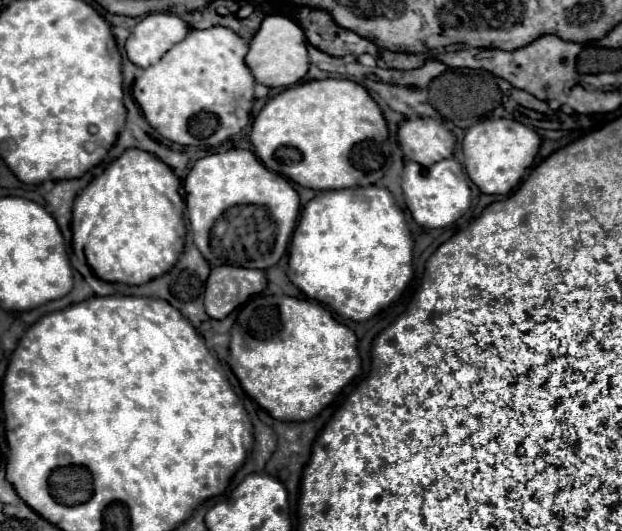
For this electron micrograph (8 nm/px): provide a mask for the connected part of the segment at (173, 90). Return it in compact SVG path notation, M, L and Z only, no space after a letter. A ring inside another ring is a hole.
M210 27L210 29L204 29L204 31L192 29L188 33L188 37L182 39L178 45L174 45L158 63L154 63L148 69L144 69L144 73L134 83L134 91L132 91L134 99L138 101L138 105L140 105L142 113L144 113L144 117L146 117L146 121L150 123L150 127L156 129L162 137L166 137L166 139L170 139L174 143L180 143L180 145L198 145L198 147L214 147L214 145L226 141L228 137L236 135L240 129L244 129L248 125L248 121L250 121L250 111L252 111L252 103L254 103L254 85L256 85L254 83L254 75L250 73L250 69L244 63L244 55L246 53L248 53L248 43L242 37L238 37L232 29L226 29L226 27Z

